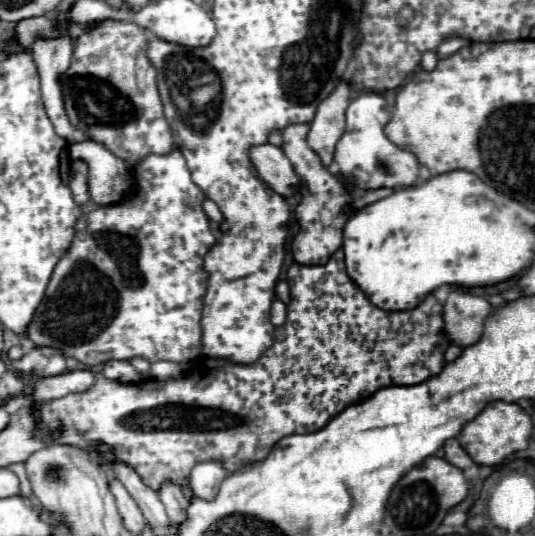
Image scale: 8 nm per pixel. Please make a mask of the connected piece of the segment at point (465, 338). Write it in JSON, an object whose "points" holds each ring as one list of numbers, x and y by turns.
{"points":[[454,290,444,304,444,334,460,348,472,346,480,340,484,320,490,314,492,306,488,300]]}

